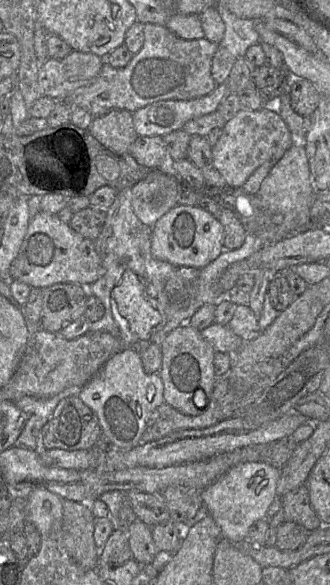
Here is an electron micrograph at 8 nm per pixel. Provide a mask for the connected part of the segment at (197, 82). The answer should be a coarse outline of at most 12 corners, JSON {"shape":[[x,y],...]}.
{"shape":[[146,23],[123,68],[104,63],[66,101],[93,117],[217,86],[218,45]]}

